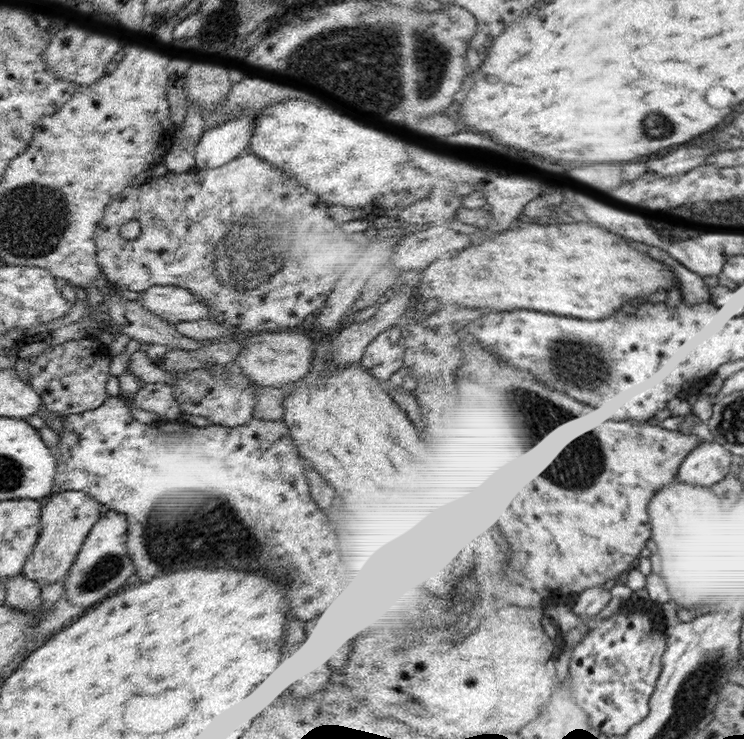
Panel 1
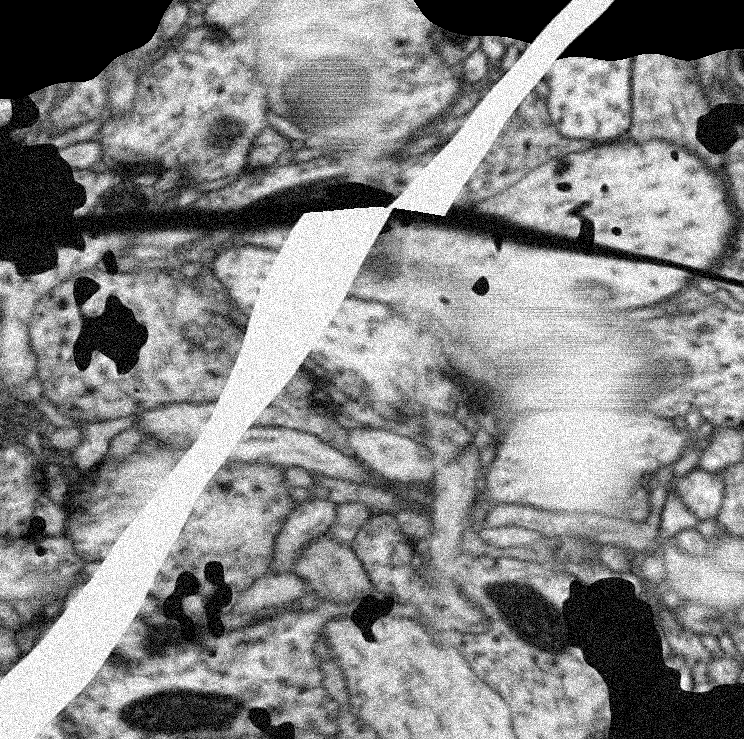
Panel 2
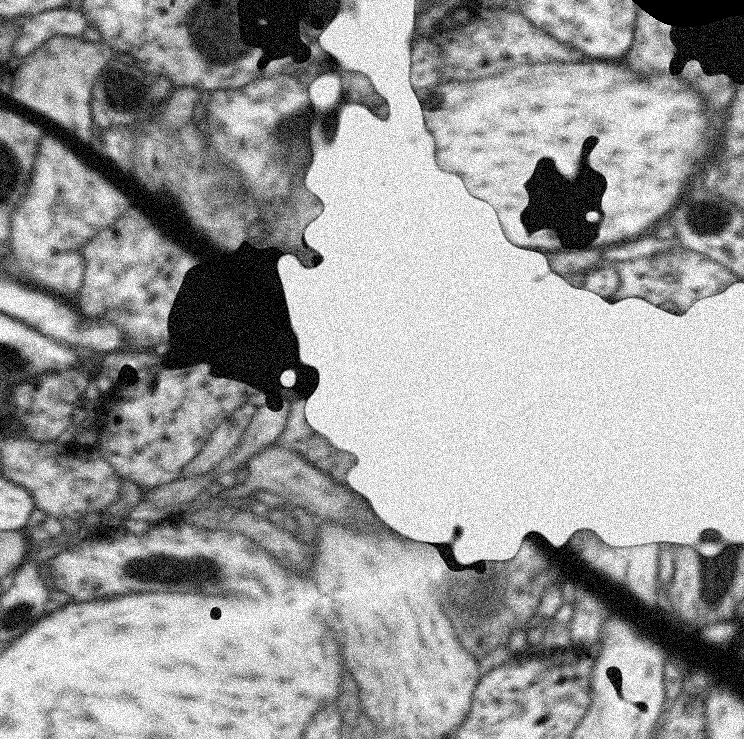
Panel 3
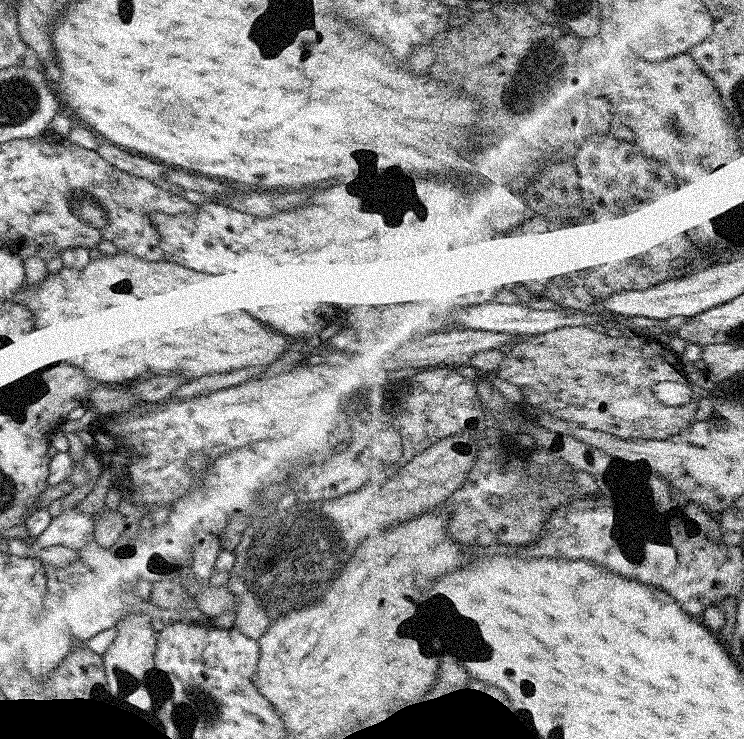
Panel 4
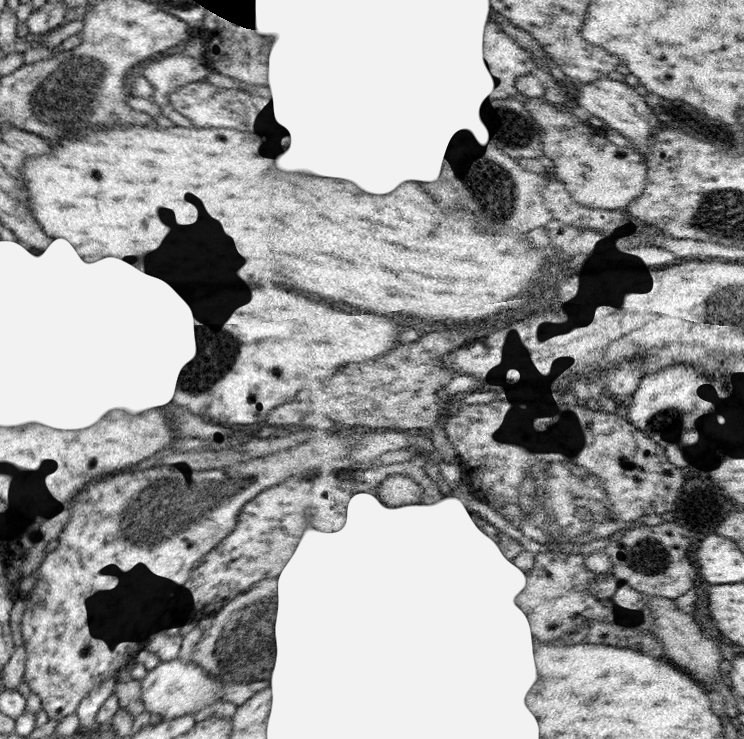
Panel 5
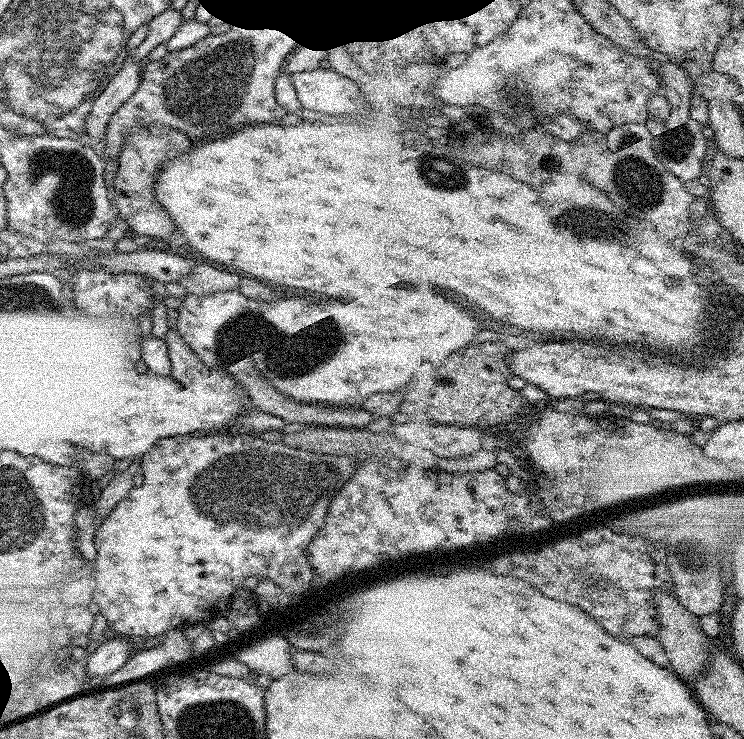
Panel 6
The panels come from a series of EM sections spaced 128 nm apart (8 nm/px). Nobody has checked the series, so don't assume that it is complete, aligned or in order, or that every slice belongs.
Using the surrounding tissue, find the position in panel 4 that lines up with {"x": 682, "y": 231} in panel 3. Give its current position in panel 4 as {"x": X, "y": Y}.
{"x": 30, "y": 118}

